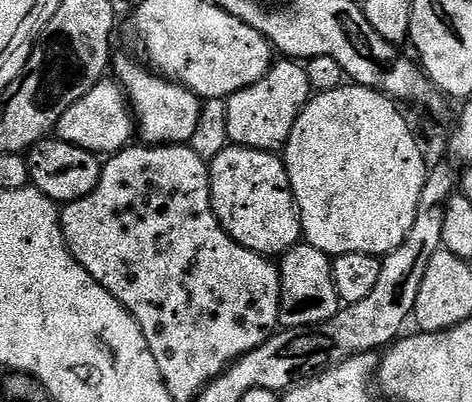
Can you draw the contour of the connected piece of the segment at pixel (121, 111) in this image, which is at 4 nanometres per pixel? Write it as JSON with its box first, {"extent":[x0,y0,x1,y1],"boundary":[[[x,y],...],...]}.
{"extent":[56,80,135,156],"boundary":[[[103,80],[83,96],[57,121],[56,137],[62,142],[83,148],[87,152],[98,156],[112,156],[118,150],[130,145],[135,134],[133,111],[129,109],[129,101],[121,91],[120,85],[113,80]]]}

